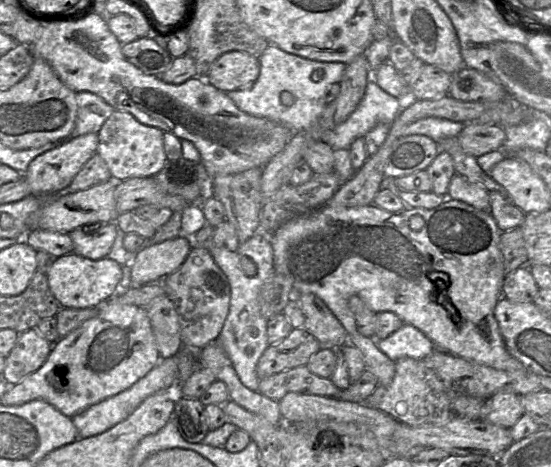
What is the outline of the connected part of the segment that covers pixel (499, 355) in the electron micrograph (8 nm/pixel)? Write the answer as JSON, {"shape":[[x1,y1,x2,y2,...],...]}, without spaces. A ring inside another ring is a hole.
{"shape":[[447,197,447,200,444,200,439,206,433,209,406,207,404,210,398,212,387,211,374,204,350,208,333,207,326,204,316,211,299,215,286,221,268,236,273,249,275,273,289,276,292,279,293,297,312,293,321,298,345,328,348,335,348,343,356,347,362,354,366,369,370,370,377,377,379,385,389,385,395,375,395,361,378,348,375,338,363,336,358,332,355,314,348,307,348,299,353,295,359,296,367,307,376,314,384,311,395,313,405,324,413,325,422,331,434,343,436,350,445,351,454,356,498,370,530,372,519,360,508,352,500,332,498,321,494,316,495,307,502,298,503,283,506,277,503,256,499,247,502,233,489,211,478,210,463,201],[415,215,421,216,425,222,423,228,419,231,412,230,410,227,410,219]]}

